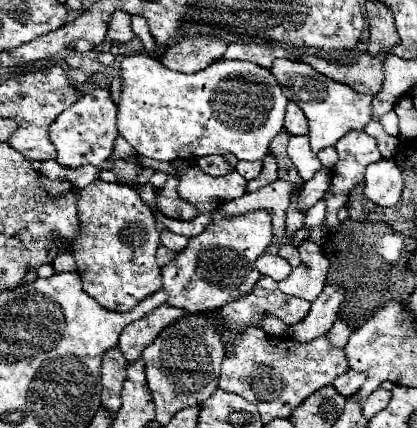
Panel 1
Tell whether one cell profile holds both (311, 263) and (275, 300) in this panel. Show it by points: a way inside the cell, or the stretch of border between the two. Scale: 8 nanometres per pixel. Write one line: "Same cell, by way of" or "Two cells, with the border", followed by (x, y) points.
Two cells, with the border (278, 283), (278, 288), (284, 294), (289, 294), (290, 296), (303, 298), (309, 300), (311, 303)

